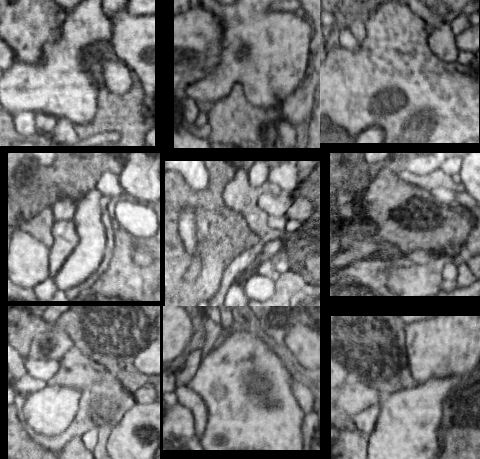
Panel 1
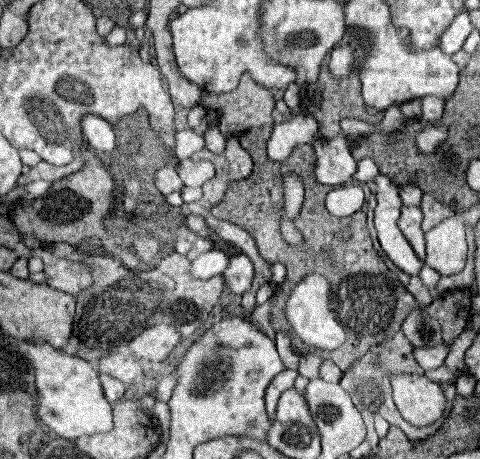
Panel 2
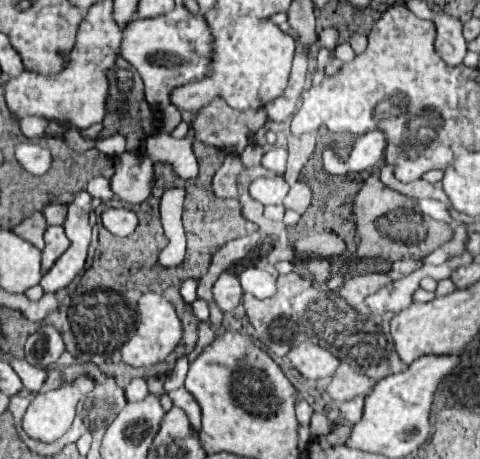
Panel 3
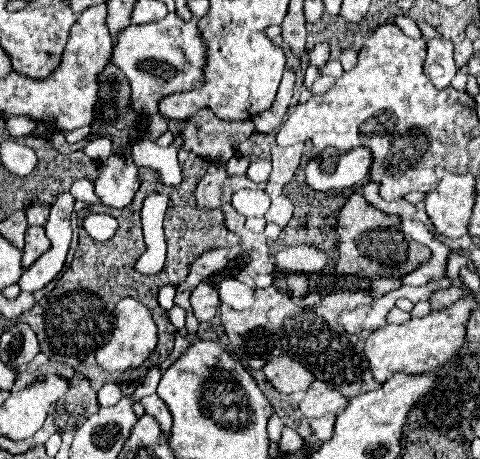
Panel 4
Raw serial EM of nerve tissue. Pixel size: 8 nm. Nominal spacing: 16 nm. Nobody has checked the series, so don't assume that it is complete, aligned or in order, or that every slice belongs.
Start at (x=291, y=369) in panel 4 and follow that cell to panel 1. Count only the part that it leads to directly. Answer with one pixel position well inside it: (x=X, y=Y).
(x=308, y=347)

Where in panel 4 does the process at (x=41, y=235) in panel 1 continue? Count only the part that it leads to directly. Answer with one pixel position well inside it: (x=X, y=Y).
(x=13, y=229)

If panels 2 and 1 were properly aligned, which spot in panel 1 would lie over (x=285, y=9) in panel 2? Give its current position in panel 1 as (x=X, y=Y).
(x=197, y=25)

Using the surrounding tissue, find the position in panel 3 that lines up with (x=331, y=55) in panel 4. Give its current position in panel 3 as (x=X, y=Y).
(x=341, y=39)

